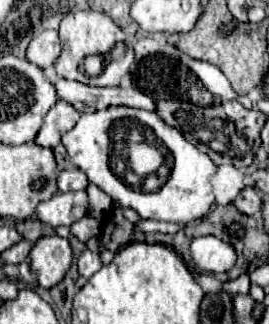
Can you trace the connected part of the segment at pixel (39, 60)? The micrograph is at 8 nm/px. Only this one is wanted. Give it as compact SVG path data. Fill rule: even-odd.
M45 30L31 40L27 48L27 60L39 68L51 68L61 54L57 30Z

